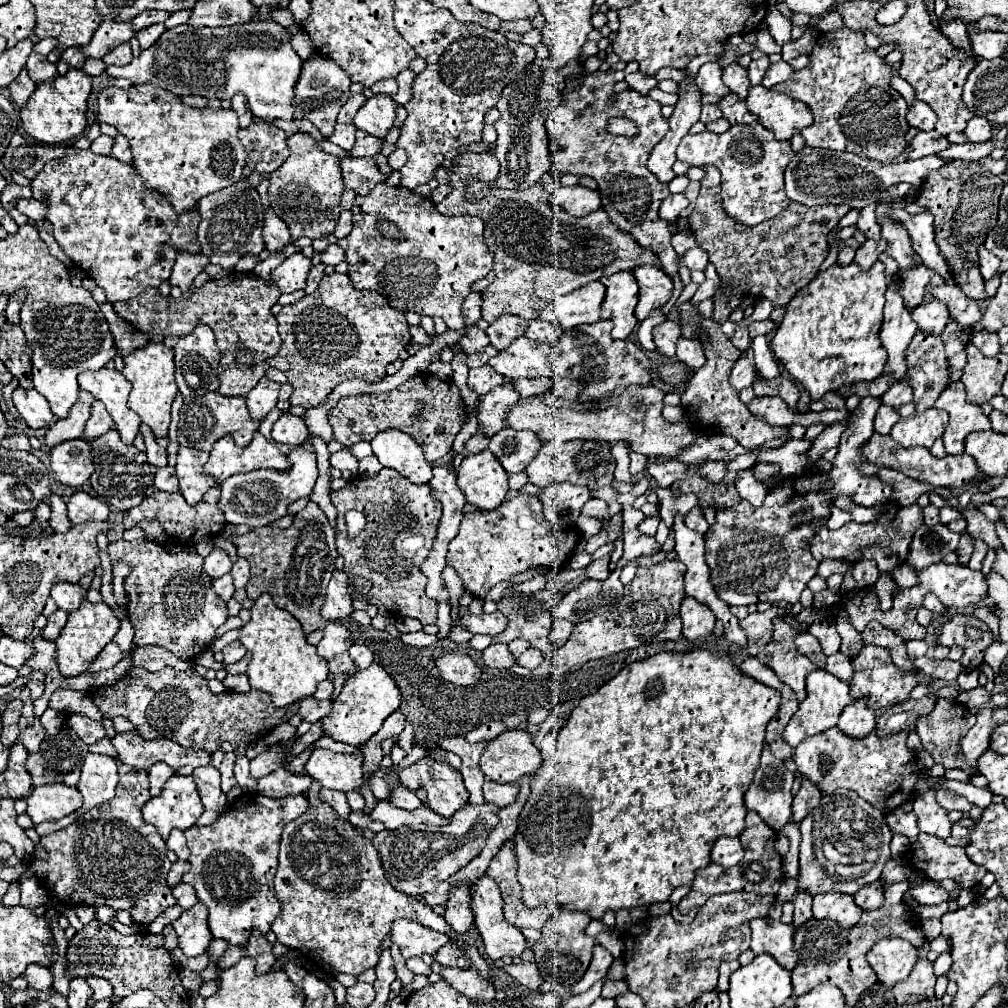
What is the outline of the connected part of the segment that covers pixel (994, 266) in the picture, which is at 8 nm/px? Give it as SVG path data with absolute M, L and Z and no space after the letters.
M980 247L980 273L984 277L984 281L990 281L992 277L998 275L998 265L1000 265L1000 259L996 255L992 255L990 251L986 251L984 247Z

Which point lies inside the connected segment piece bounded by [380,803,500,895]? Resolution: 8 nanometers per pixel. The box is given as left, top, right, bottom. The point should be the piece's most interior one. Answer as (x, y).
(417, 858)

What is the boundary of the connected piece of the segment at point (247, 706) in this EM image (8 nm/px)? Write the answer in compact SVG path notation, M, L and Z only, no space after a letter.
M132 667L122 679L118 679L114 685L110 687L98 687L94 693L92 693L92 701L100 707L102 715L112 719L114 715L122 715L126 719L132 721L132 725L136 727L136 731L140 733L140 737L144 739L170 739L170 741L176 741L184 747L194 747L194 749L206 749L208 753L214 753L218 743L220 741L228 741L232 743L234 753L236 755L236 765L234 765L234 777L236 777L236 783L240 785L240 789L244 793L252 793L256 791L256 781L252 781L250 773L248 773L248 757L246 757L246 746L250 744L250 741L254 739L260 739L264 737L272 727L276 727L282 717L286 715L288 707L284 709L278 709L272 705L268 693L262 693L262 691L256 691L256 689L250 689L246 693L230 693L230 691L224 691L224 693L212 693L206 685L206 679L202 679L194 669L188 669L188 671L176 671L172 667L164 667L156 673L150 673L146 669L136 669Z

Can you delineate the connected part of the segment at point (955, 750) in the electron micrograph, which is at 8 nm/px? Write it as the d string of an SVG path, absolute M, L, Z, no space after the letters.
M938 701L936 707L932 709L932 713L928 713L928 717L918 717L916 721L916 733L920 735L920 741L924 745L926 751L930 751L930 755L934 757L934 763L940 763L944 767L958 767L964 771L970 771L970 767L966 765L966 759L960 751L958 739L968 733L968 729L976 723L976 717L968 711L968 707L960 705L958 701Z

